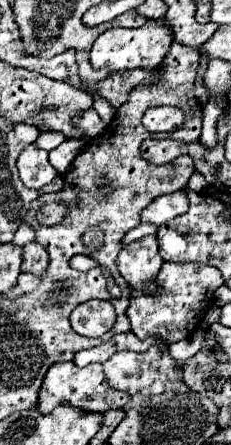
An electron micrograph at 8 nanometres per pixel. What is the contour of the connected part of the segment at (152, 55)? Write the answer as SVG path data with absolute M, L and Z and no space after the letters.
M162 19L146 21L144 27L138 27L138 29L108 29L96 39L90 53L90 61L94 67L110 67L112 71L126 71L134 67L154 69L166 57L172 41L174 41L172 31Z

